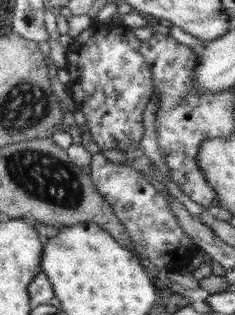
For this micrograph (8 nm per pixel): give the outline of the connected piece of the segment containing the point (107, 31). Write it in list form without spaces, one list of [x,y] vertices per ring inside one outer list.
[[[94,18],[90,29],[72,39],[66,51],[66,66],[70,75],[70,96],[76,109],[86,118],[89,133],[100,150],[132,149],[144,139],[144,111],[155,92],[154,73],[146,64],[141,52],[142,41],[137,39],[131,28],[111,21],[99,21]]]

